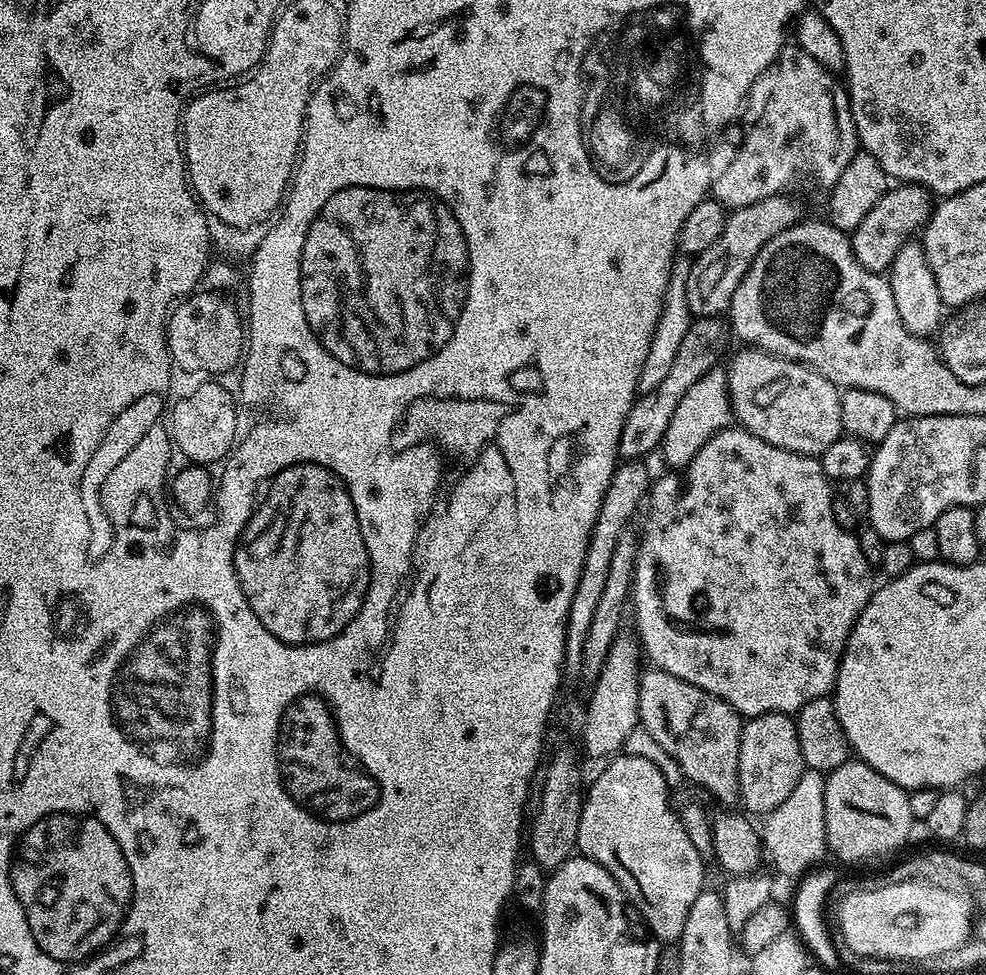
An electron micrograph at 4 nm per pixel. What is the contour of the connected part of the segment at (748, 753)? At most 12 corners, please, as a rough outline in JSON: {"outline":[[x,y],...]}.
{"outline":[[795,719],[741,727],[739,803],[767,814],[804,773]]}

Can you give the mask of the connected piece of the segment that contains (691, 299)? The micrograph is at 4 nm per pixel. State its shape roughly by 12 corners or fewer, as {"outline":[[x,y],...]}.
{"outline":[[788,194],[727,213],[692,260],[686,306],[720,318],[762,246],[801,219]]}

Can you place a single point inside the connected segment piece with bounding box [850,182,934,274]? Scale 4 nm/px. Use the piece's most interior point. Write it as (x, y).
(904, 209)

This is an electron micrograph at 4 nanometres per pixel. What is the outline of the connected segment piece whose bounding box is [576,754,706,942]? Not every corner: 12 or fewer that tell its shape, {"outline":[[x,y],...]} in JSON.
{"outline":[[609,759],[587,785],[581,856],[620,884],[657,941],[705,891],[670,786]]}

